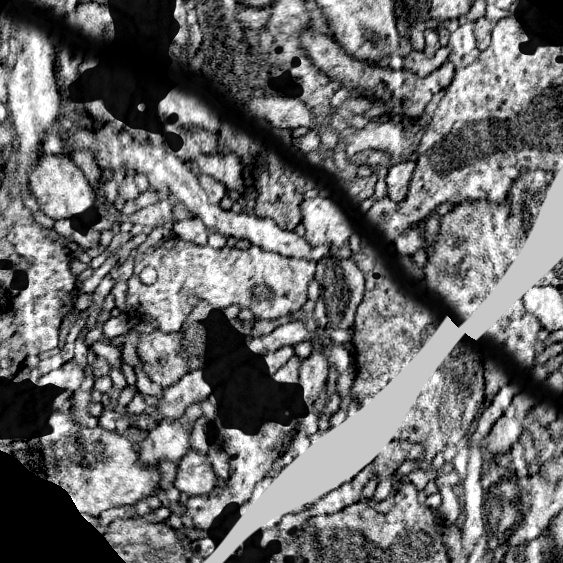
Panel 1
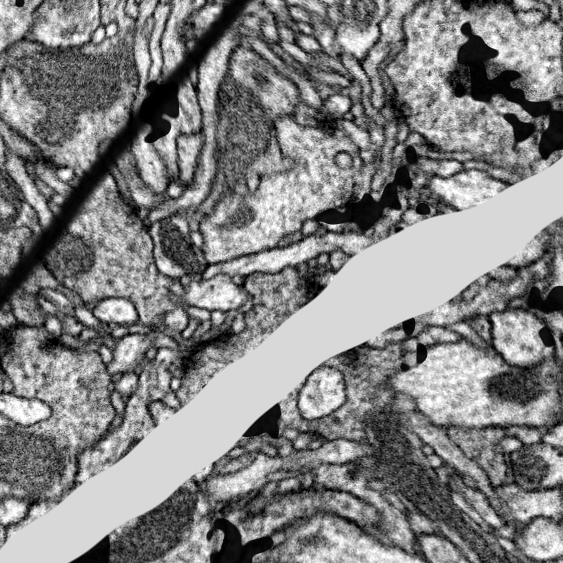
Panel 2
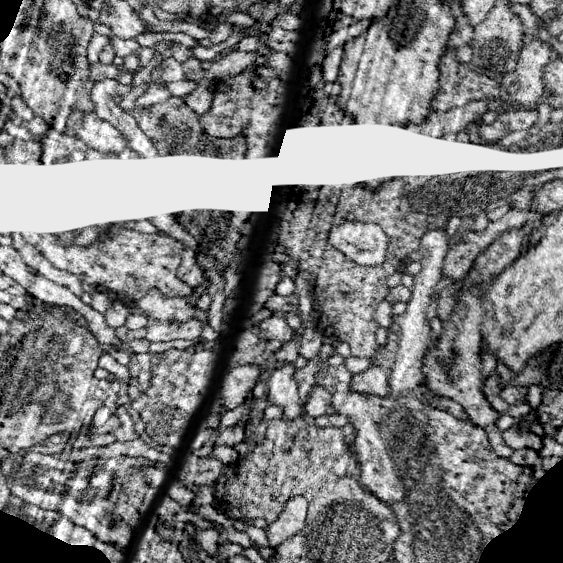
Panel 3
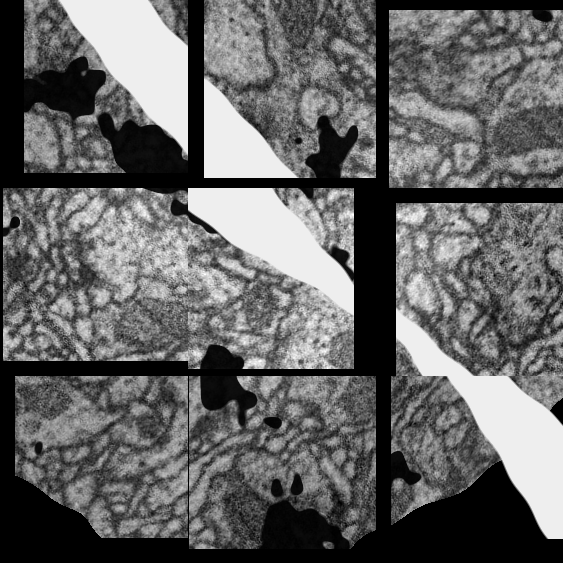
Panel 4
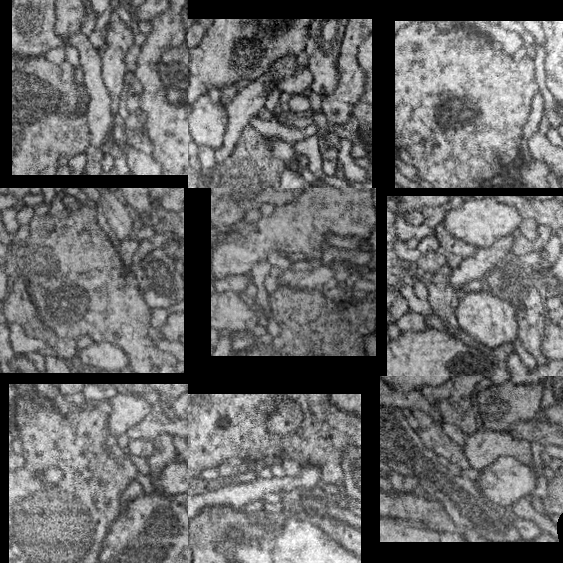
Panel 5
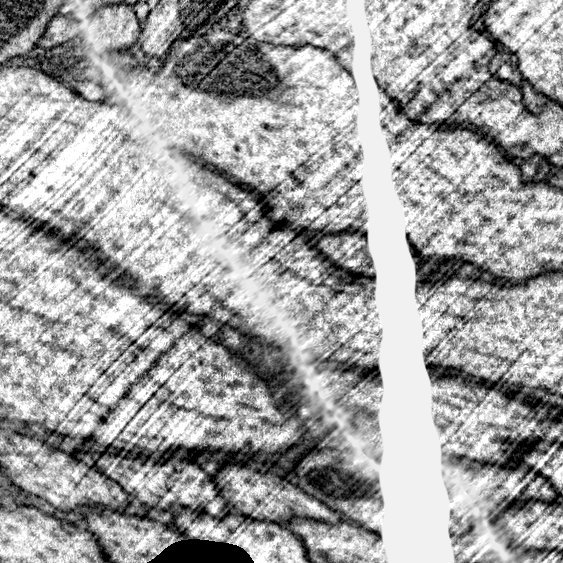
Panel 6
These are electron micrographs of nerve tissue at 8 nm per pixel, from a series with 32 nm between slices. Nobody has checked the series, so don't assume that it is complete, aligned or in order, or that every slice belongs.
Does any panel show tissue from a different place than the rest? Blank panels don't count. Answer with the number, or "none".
6

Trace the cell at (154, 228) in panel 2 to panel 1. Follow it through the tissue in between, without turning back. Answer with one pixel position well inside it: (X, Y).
(341, 284)

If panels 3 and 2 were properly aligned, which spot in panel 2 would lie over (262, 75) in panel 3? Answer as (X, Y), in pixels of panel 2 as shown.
(352, 158)

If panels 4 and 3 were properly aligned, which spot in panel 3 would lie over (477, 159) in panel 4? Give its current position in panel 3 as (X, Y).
(368, 396)

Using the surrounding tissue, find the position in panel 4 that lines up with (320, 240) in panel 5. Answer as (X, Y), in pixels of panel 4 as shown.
(162, 232)

